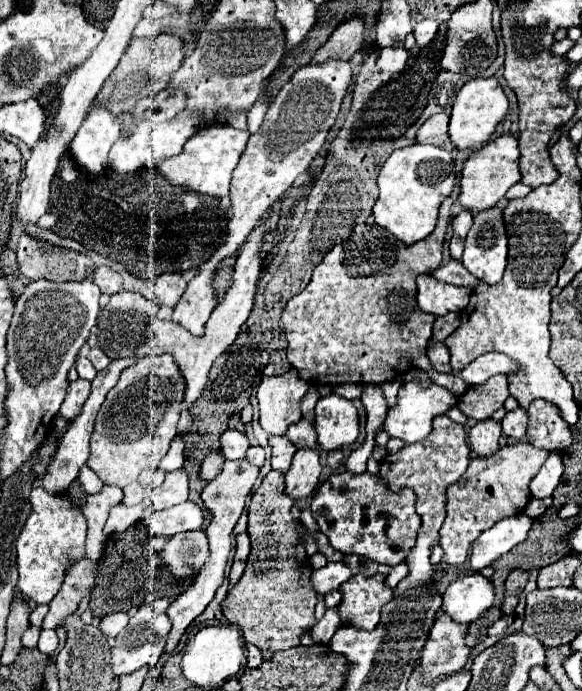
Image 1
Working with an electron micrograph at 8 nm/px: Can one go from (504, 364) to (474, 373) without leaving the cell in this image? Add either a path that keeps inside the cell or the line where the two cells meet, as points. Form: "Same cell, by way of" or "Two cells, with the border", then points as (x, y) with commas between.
Same cell, by way of (475, 368)

